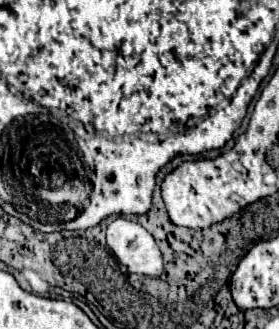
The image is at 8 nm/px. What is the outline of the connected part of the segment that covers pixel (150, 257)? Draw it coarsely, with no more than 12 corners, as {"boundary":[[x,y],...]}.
{"boundary":[[118,216],[106,240],[118,262],[162,274],[162,254],[140,224]]}

